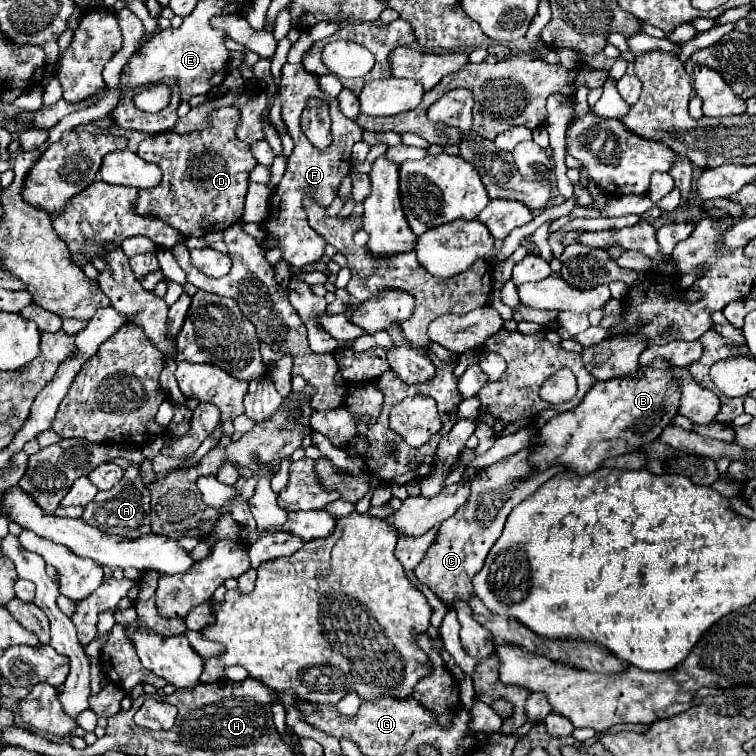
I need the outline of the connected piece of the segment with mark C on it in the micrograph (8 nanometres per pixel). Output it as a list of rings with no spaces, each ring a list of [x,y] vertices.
[[[523,449],[487,467],[485,473],[471,485],[469,501],[451,519],[441,523],[437,541],[429,547],[427,555],[417,565],[415,577],[427,585],[445,605],[453,605],[455,601],[469,601],[473,597],[471,579],[483,567],[483,561],[493,543],[501,537],[505,519],[511,509],[561,471],[561,467],[549,467],[543,473],[533,473],[527,465],[527,455],[529,449]]]

